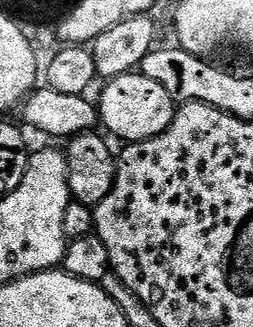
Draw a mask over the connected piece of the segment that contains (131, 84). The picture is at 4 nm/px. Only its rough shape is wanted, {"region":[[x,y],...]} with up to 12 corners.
{"region":[[150,76],[109,78],[98,97],[113,139],[170,128],[178,103]]}

